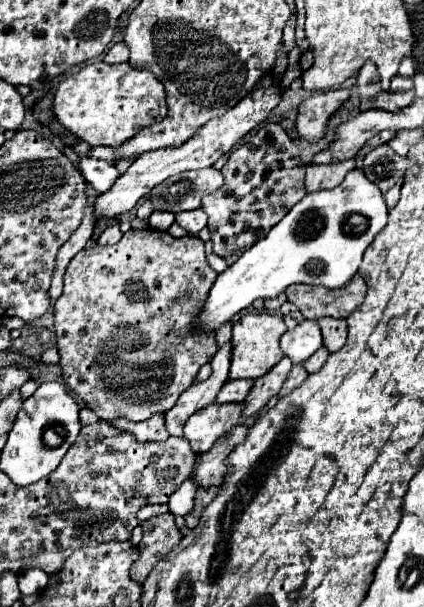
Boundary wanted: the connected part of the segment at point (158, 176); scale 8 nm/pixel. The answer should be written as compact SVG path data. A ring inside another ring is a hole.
M268 74L260 84L256 84L256 88L244 96L244 100L240 104L236 104L234 108L230 108L230 112L226 112L220 118L208 120L196 136L192 136L186 144L182 144L180 148L164 148L164 150L152 150L152 152L144 152L142 156L138 156L130 168L118 176L118 180L112 184L110 192L102 192L96 200L94 200L94 218L96 222L102 220L112 220L118 218L126 212L130 212L140 198L148 196L150 190L154 186L158 186L162 180L186 172L186 170L200 170L200 168L208 168L212 166L220 156L224 156L226 152L230 152L230 148L244 136L248 134L252 128L256 128L262 120L266 120L268 112L280 102L280 88L278 84L274 84L272 76Z

